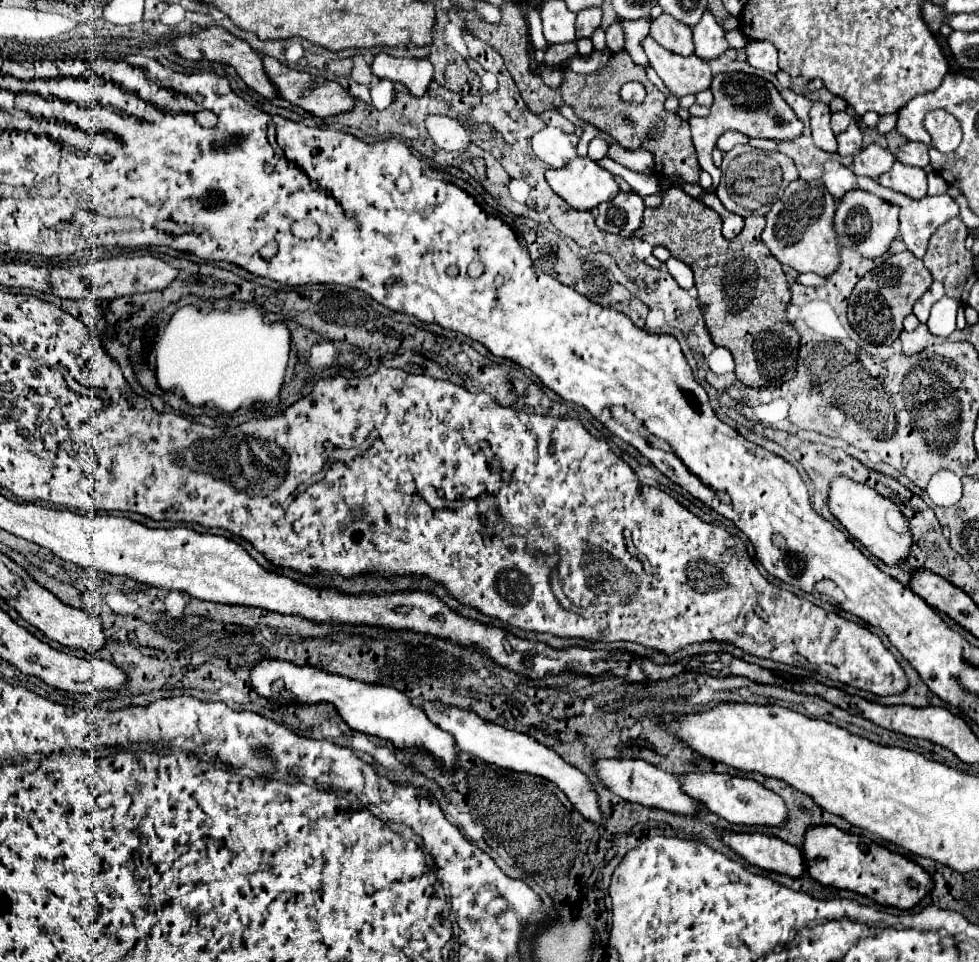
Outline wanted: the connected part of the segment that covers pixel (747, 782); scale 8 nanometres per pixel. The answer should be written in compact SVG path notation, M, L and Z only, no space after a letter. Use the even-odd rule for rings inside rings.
M684 773L678 775L678 783L688 797L700 801L708 811L716 813L718 817L726 819L728 823L744 823L744 825L782 825L786 819L786 805L784 801L766 789L764 785L756 783L754 779L744 777L730 777L720 773Z

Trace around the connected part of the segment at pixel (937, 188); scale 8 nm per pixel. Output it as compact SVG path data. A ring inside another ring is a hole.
M930 173L928 175L928 195L940 195L946 191L948 191L948 183L938 173Z

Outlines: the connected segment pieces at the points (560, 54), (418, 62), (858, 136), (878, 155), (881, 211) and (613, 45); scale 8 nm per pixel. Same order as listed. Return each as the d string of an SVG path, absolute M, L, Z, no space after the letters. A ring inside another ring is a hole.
M554 45L546 51L544 61L548 65L562 65L572 53L576 53L576 45Z
M388 53L374 57L372 73L380 79L404 83L414 97L422 97L434 79L434 65L428 59L398 59Z
M850 123L846 131L836 135L836 141L838 141L838 153L840 155L852 155L862 145L862 131L858 129L856 123Z
M868 145L854 155L852 171L856 175L866 175L870 179L878 179L878 175L886 173L890 167L892 167L890 151L880 145Z
M852 189L840 199L832 227L838 235L846 235L846 237L850 237L850 241L854 241L852 249L856 253L860 253L866 259L876 259L876 257L882 257L890 249L888 245L898 235L898 207L890 205L866 191Z
M619 17L608 27L606 31L606 41L608 41L608 47L612 49L613 53L623 50L624 48L624 33L620 27Z

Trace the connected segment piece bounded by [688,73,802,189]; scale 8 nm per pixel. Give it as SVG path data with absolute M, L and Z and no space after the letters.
M718 73L712 79L710 91L714 93L714 103L710 107L710 115L704 119L690 117L690 129L692 139L698 151L700 167L712 175L712 186L717 189L721 171L716 165L708 165L708 157L712 155L712 149L716 147L716 141L726 131L740 131L748 137L762 137L762 139L776 139L776 141L792 141L798 135L802 135L802 121L794 115L790 105L782 99L782 95L776 91L776 87L756 75L748 73Z

